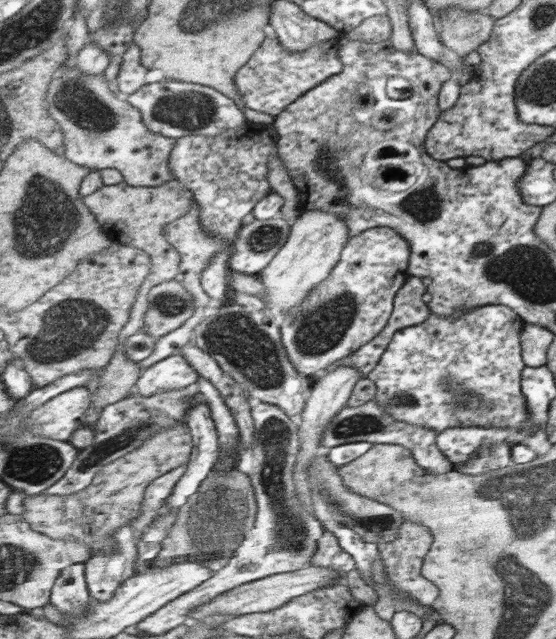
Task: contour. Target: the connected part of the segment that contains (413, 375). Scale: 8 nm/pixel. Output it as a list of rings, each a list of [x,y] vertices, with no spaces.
[[[492,304],[468,310],[454,320],[428,316],[424,324],[394,334],[376,368],[366,376],[376,384],[376,400],[396,422],[430,428],[440,434],[448,428],[522,428],[526,420],[526,398],[522,394],[524,360],[520,360],[520,334],[524,320],[508,306]]]

